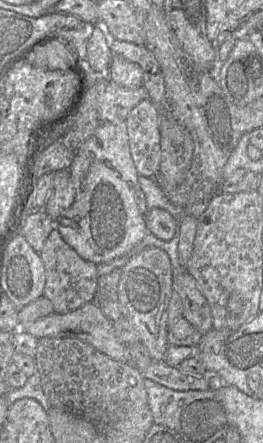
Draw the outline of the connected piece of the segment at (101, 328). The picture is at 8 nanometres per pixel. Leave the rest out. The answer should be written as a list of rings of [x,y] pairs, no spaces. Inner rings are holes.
[[[88,302],[67,313],[54,312],[30,323],[28,326],[23,326],[21,329],[38,339],[43,337],[77,338],[89,343],[95,349],[116,361],[130,362],[128,346],[117,338],[113,329],[113,322],[103,314],[95,302]]]

